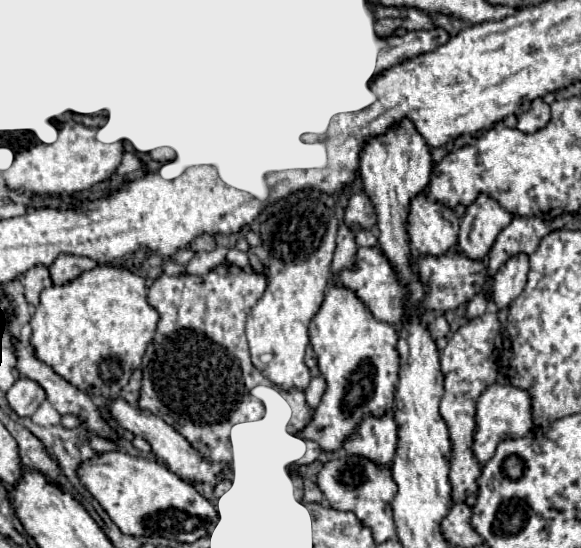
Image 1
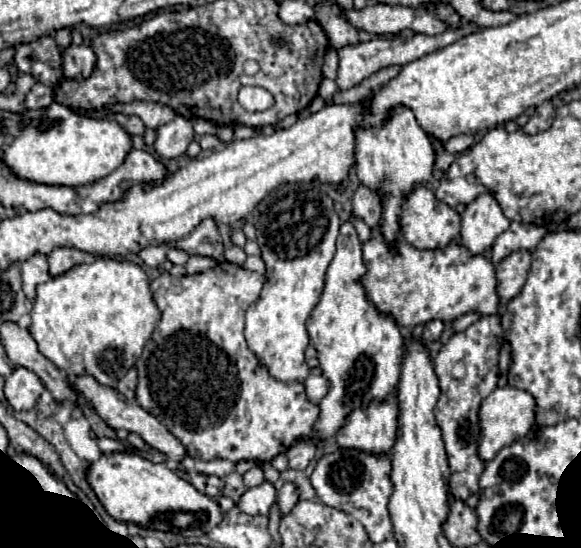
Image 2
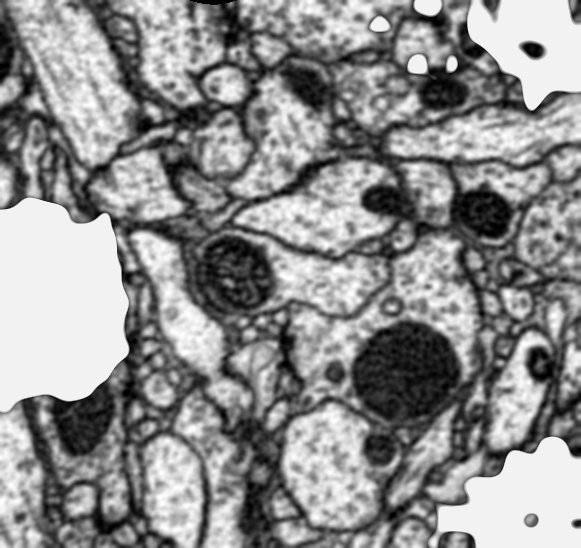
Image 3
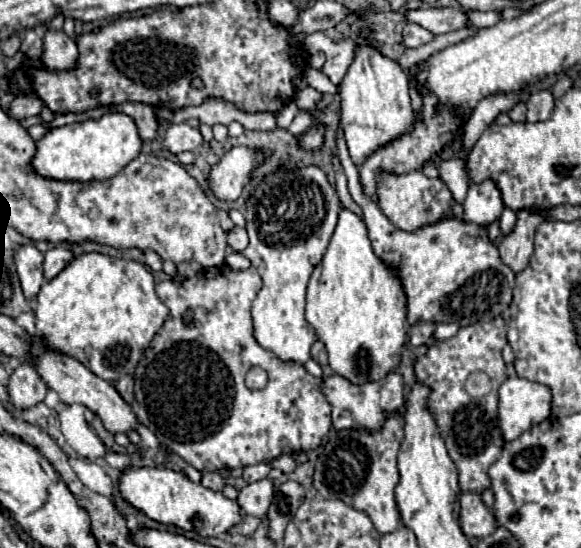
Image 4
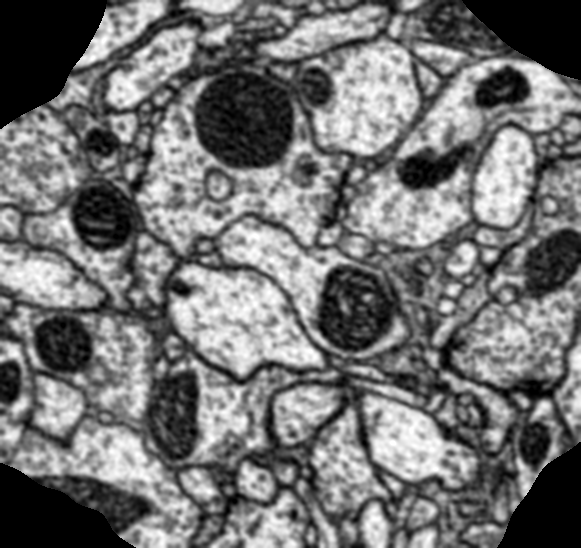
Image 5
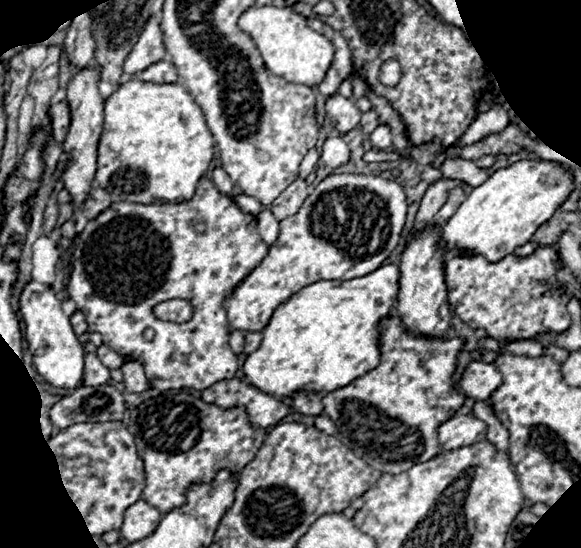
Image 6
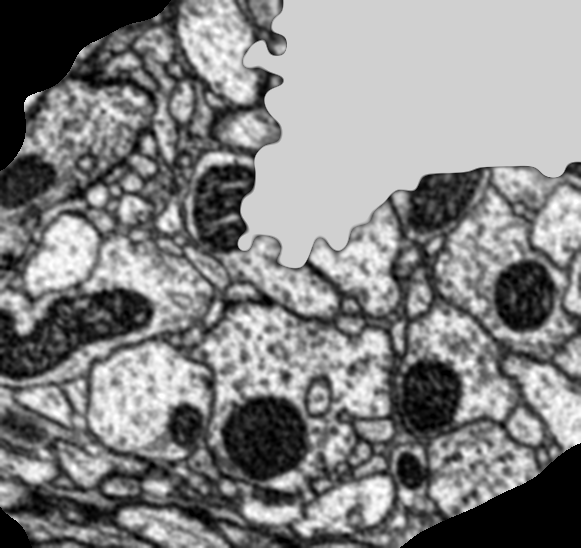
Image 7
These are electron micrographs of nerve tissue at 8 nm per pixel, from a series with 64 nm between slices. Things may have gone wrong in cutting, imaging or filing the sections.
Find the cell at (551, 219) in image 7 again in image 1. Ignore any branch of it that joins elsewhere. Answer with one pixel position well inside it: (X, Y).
(504, 412)

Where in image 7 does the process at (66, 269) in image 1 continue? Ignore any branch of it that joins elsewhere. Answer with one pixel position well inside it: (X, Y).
(77, 391)

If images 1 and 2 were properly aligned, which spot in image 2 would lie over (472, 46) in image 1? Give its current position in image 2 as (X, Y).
(476, 50)

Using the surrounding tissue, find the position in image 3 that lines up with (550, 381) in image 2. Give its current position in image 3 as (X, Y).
(388, 11)

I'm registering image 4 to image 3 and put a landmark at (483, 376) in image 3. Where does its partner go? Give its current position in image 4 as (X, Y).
(185, 465)

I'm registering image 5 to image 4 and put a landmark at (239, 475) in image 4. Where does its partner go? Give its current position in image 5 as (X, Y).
(148, 123)

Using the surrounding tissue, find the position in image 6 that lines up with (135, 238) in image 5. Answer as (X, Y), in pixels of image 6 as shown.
(200, 405)

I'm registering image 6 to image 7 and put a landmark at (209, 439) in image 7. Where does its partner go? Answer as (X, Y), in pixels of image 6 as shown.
(119, 203)

